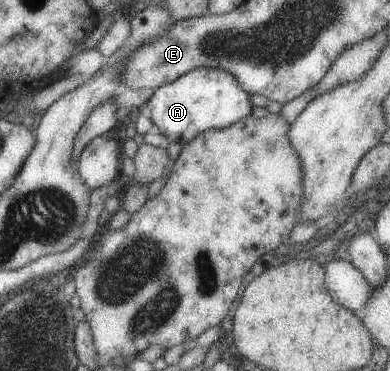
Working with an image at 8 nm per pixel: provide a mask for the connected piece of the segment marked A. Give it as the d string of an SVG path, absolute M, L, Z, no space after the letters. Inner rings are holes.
M203 67L160 86L147 103L151 120L161 133L182 145L209 129L224 129L253 112L252 94L229 72L222 68Z

